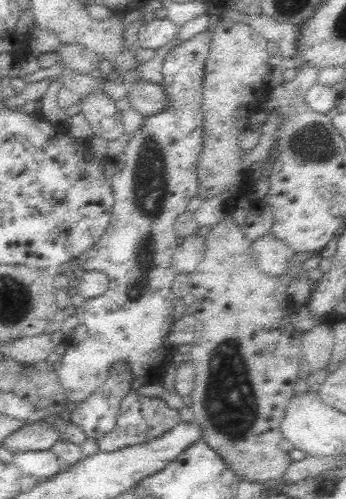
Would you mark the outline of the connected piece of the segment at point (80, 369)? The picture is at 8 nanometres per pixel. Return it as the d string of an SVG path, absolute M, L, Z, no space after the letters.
M205 30L190 40L173 47L166 55L161 67L161 83L159 87L166 93L168 104L157 113L145 116L139 129L128 139L124 150L116 157L107 159L106 174L111 182L115 203L111 222L99 239L87 253L77 257L79 268L86 271L99 271L109 280L108 290L92 301L83 302L76 309L78 325L73 333L65 339L66 350L53 363L59 381L65 390L67 401L81 403L95 390L105 383L109 371L115 363L124 363L132 373L133 381L129 391L120 405L117 429L114 435L104 436L98 441L99 450L103 452L117 451L141 443L158 439L180 425L180 414L165 404L162 398L148 398L139 395L136 389L147 383L160 381L164 374L165 364L175 353L168 340L173 320L173 298L176 294L173 285L176 274L170 268L175 250L180 245L174 233L174 225L181 214L189 212L189 201L196 197L199 187L194 165L202 148L202 91L203 64L208 54L210 31Z

